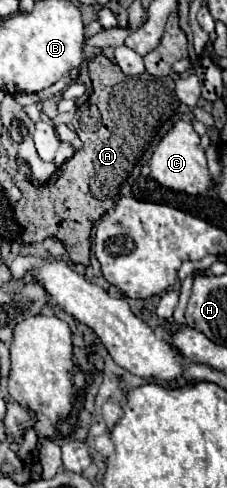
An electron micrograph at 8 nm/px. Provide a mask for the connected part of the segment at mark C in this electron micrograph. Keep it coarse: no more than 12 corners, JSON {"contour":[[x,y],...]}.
{"contour":[[176,121],[150,157],[168,189],[200,195],[210,173],[200,135]]}

